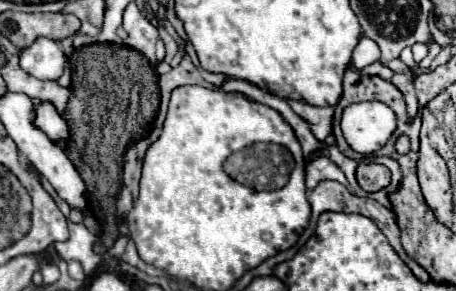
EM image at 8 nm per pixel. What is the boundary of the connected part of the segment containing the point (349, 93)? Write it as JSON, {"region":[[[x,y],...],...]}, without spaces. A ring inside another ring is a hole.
{"region":[[[352,62],[348,64],[348,70],[344,72],[344,78],[342,78],[344,92],[342,92],[342,98],[334,110],[332,134],[336,136],[336,146],[348,158],[356,158],[356,152],[352,152],[352,148],[340,136],[340,126],[338,126],[340,114],[348,104],[354,104],[354,102],[364,102],[364,100],[380,100],[382,102],[382,84],[392,84],[392,82],[384,80],[380,76],[364,76]]]}

